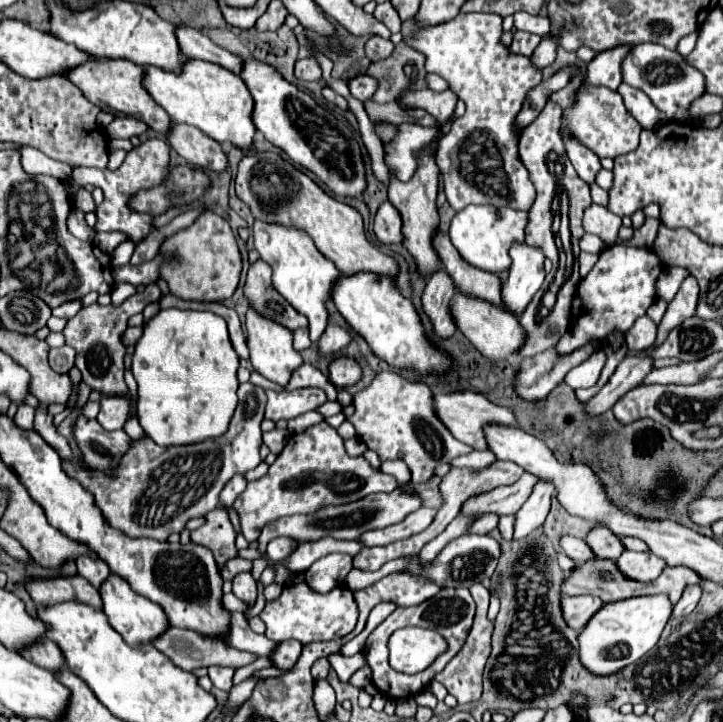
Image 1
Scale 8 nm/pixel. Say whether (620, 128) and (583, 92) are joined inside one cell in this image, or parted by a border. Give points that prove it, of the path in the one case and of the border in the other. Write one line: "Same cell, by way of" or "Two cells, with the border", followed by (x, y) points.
Same cell, by way of (616, 130)

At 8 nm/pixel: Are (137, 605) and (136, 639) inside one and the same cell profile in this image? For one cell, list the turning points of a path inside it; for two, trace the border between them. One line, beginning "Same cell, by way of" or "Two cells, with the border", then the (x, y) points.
Same cell, by way of (136, 620)

